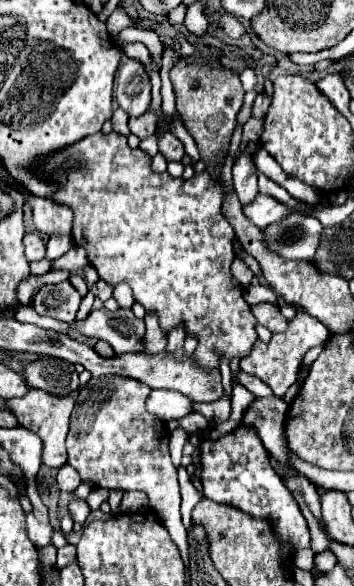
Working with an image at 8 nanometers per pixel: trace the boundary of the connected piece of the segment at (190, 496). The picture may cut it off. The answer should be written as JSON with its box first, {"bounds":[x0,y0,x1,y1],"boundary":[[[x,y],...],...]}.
{"bounds":[178,467,201,531],"boundary":[[[185,467],[178,468],[178,481],[181,494],[181,515],[187,531],[192,529],[191,512],[194,506],[201,500],[201,494],[190,481],[190,475]]]}

